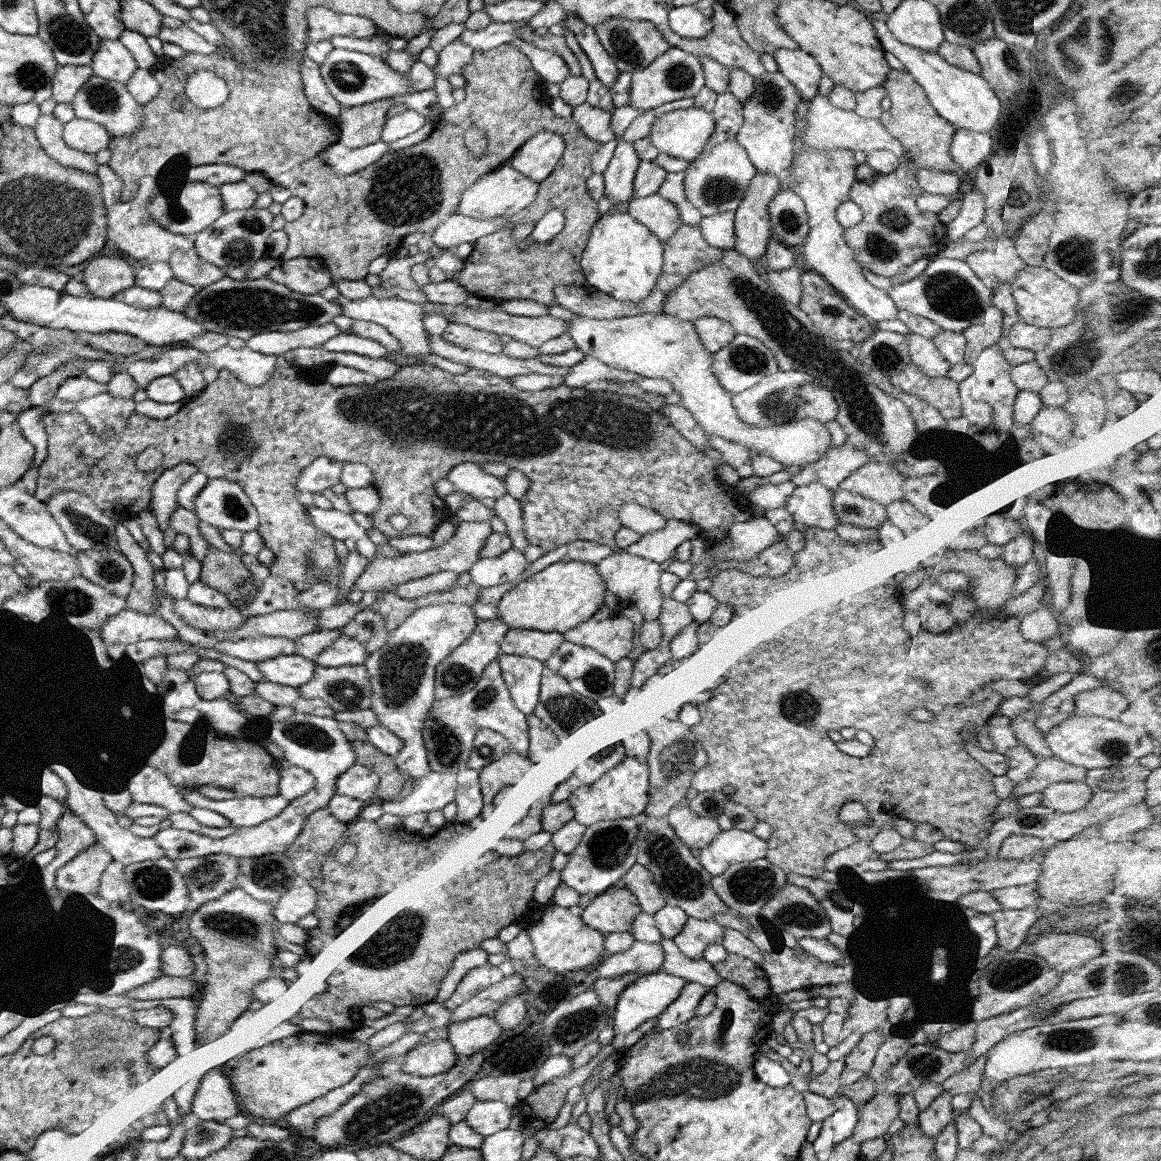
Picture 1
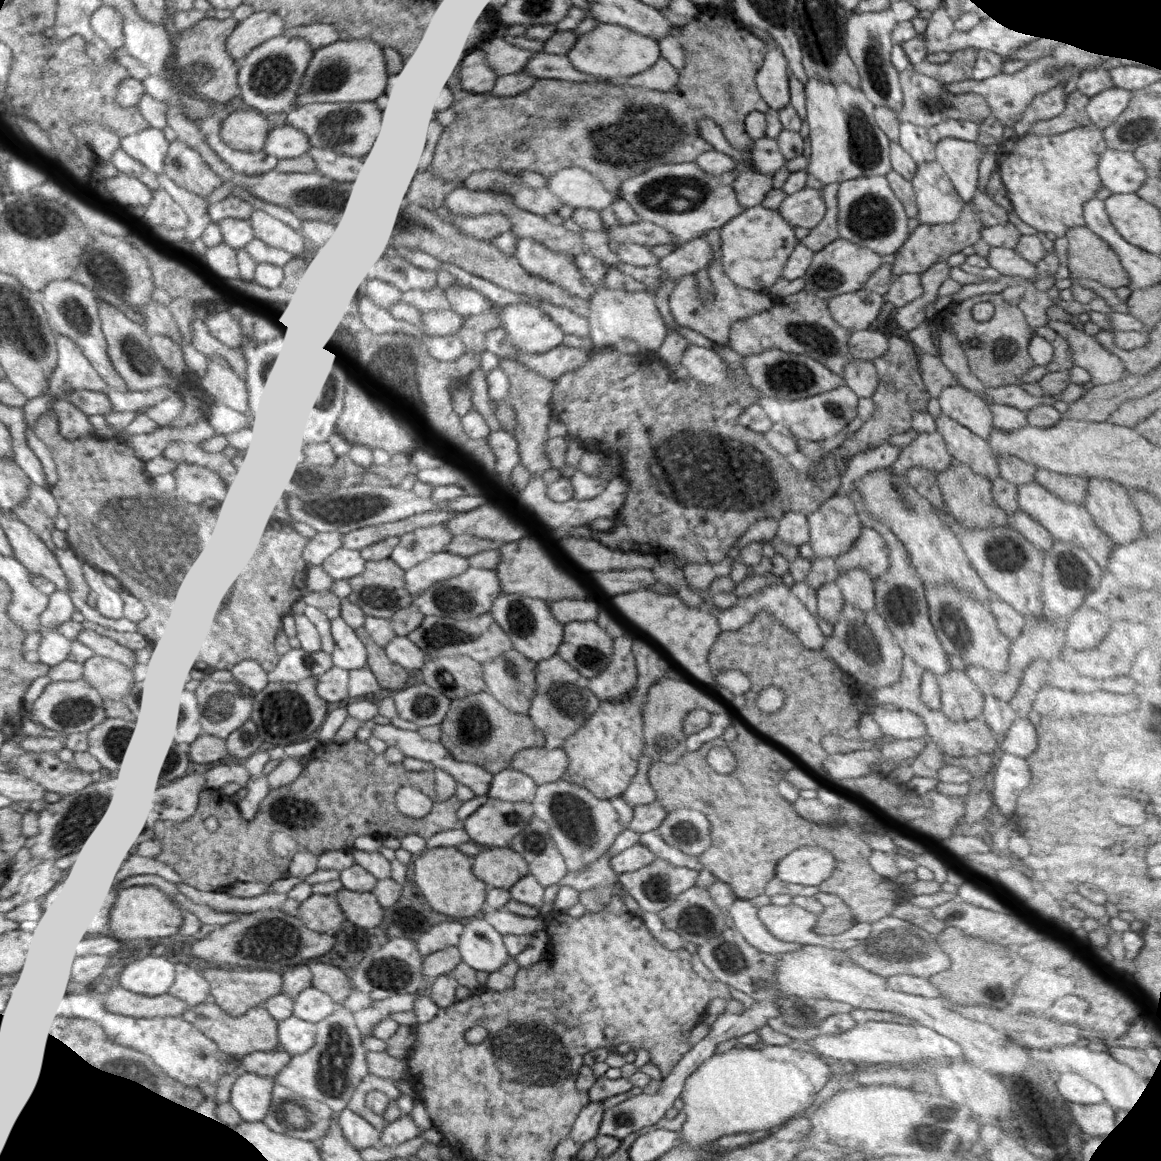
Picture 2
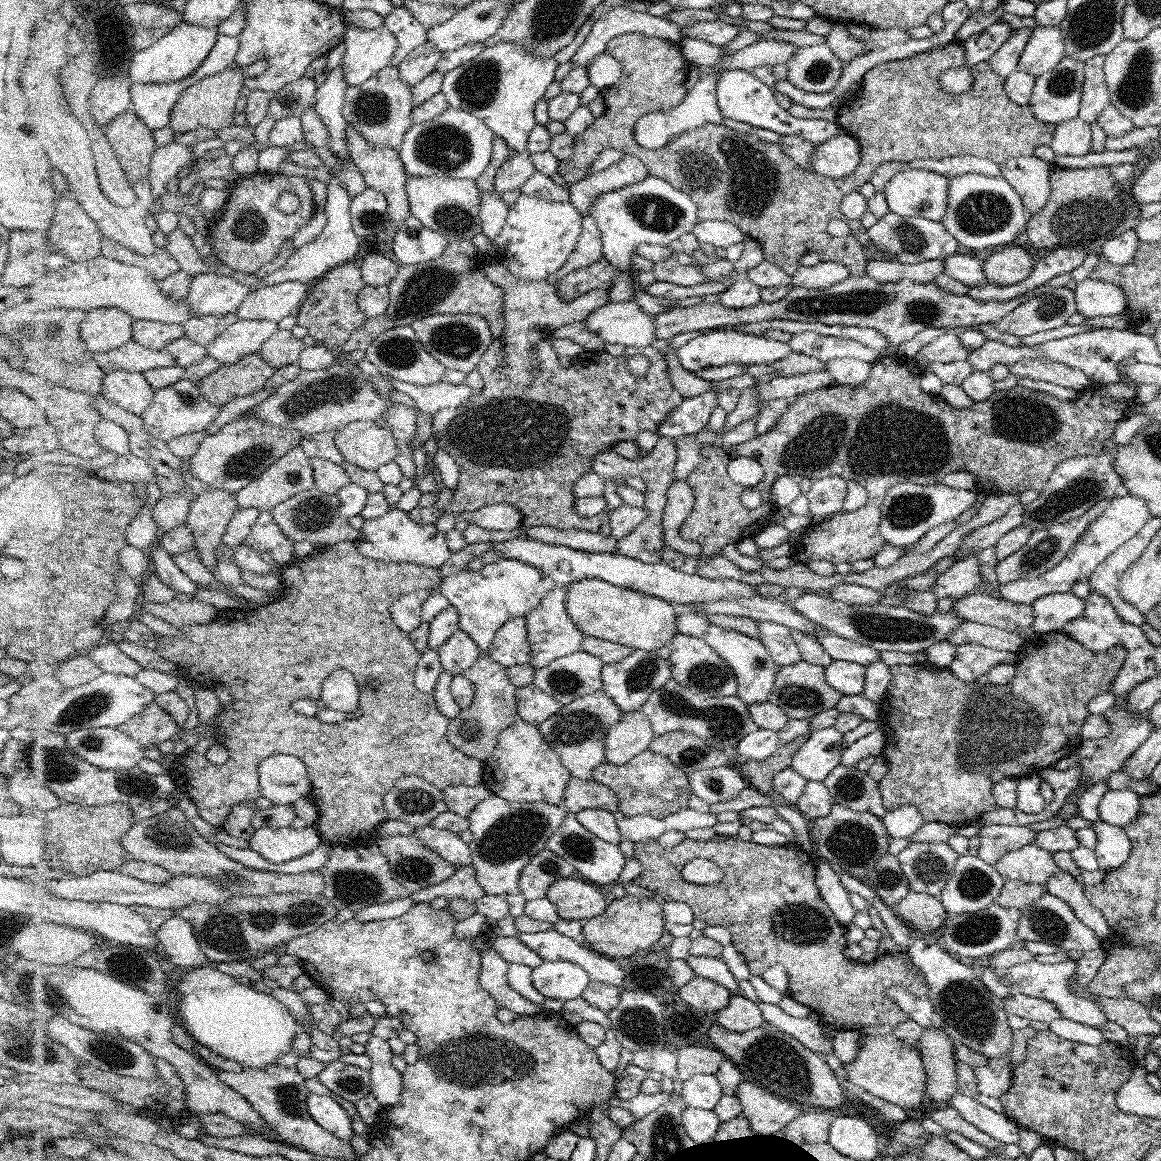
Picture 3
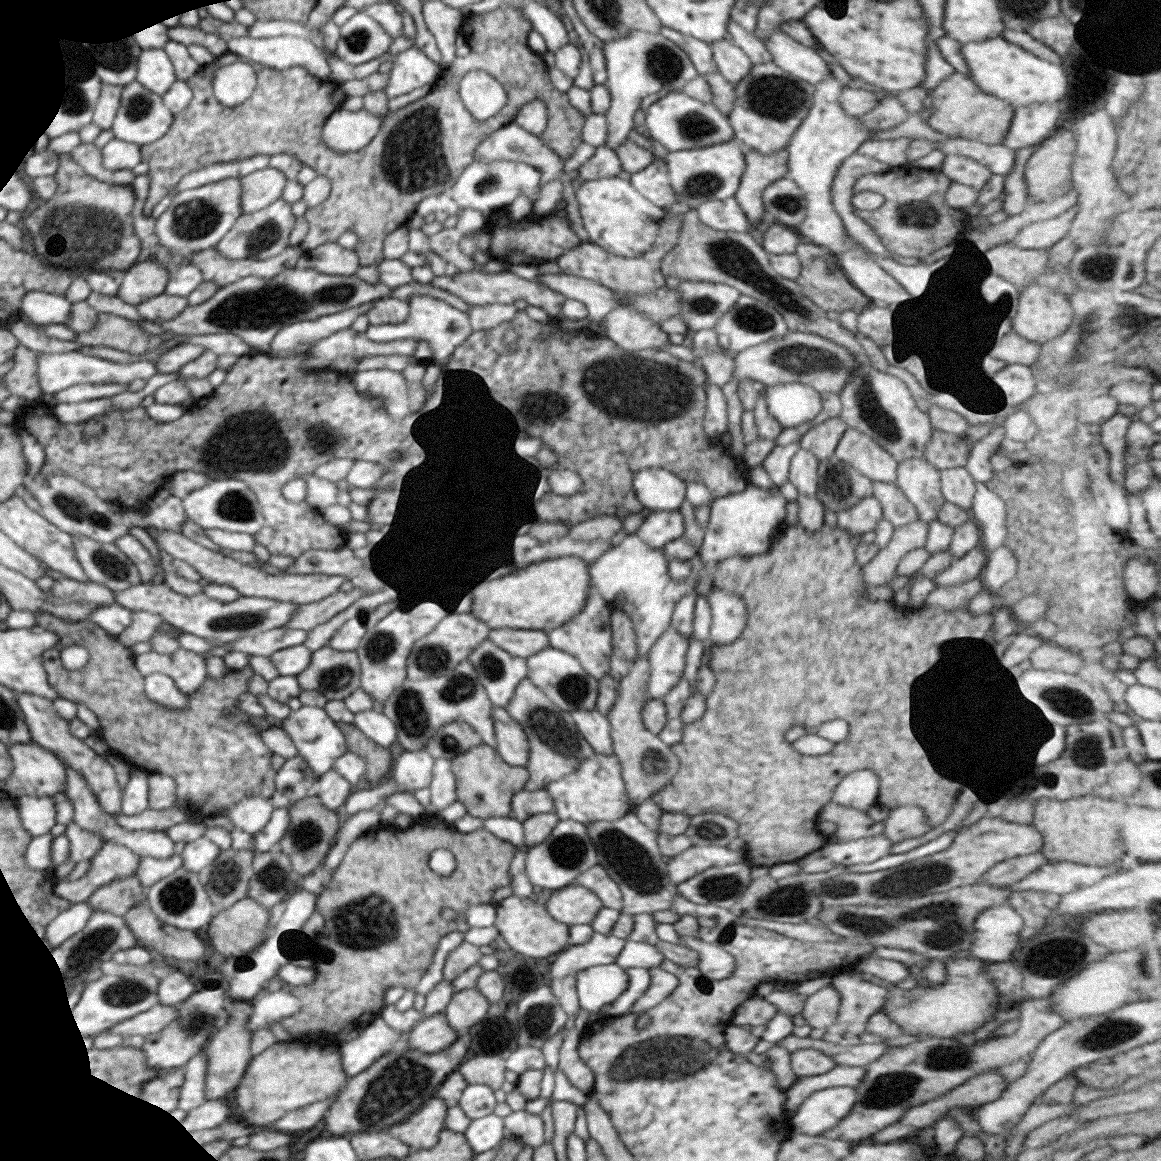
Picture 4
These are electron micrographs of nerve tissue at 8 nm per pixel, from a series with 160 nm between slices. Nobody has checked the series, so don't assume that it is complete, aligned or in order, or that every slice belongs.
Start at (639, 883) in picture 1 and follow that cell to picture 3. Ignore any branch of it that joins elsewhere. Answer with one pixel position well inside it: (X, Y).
(535, 879)

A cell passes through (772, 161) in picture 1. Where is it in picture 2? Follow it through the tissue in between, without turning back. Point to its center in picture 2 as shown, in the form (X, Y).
(938, 203)

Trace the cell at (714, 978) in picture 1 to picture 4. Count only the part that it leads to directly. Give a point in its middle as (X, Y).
(636, 954)

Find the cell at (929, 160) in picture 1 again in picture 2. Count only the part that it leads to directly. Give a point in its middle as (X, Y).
(1091, 260)

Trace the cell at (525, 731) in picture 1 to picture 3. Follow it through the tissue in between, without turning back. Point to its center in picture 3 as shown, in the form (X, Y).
(722, 721)

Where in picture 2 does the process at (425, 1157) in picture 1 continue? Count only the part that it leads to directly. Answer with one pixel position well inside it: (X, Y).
(235, 990)

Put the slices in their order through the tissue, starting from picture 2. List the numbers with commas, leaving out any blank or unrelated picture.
2, 3, 4, 1

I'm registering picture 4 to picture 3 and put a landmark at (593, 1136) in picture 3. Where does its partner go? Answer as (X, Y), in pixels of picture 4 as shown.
(571, 1136)

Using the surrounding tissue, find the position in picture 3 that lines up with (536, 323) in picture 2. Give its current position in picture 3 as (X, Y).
(708, 349)

